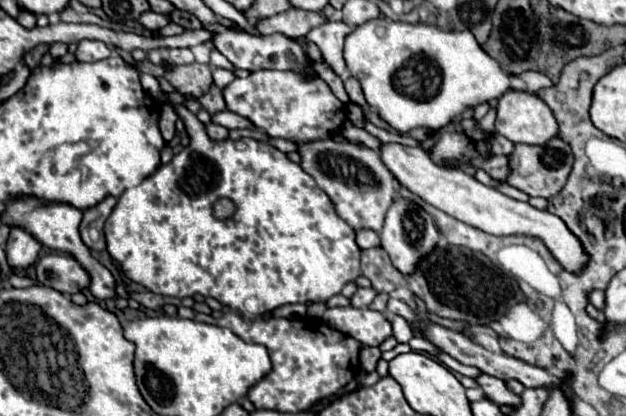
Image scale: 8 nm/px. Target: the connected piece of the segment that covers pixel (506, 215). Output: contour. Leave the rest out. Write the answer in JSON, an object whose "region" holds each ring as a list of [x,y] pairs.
{"region":[[[383,144],[381,160],[389,168],[389,172],[399,180],[401,186],[405,186],[409,192],[417,194],[419,198],[423,198],[425,202],[433,204],[435,208],[443,210],[449,216],[453,216],[465,224],[471,224],[487,234],[493,234],[493,236],[519,234],[519,236],[539,238],[547,246],[547,250],[553,254],[553,258],[571,274],[581,274],[585,270],[585,266],[589,264],[589,254],[585,252],[583,244],[559,216],[555,216],[547,210],[537,210],[529,202],[513,200],[513,198],[501,194],[497,188],[485,186],[461,170],[435,166],[435,162],[431,162],[429,154],[415,146]]]}

